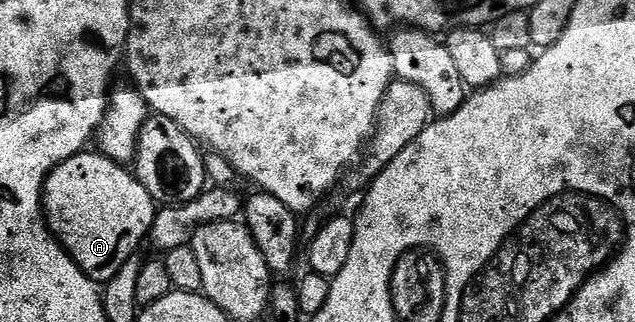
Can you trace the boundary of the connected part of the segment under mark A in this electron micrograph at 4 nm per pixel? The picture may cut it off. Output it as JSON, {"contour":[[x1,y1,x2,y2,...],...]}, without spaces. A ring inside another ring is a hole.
{"contour":[[100,152,90,153,72,156,50,171,46,178,46,187,42,190,42,208,51,234,60,245,66,247,70,259,92,281,105,284,116,276,129,257,139,253,138,245,151,237,156,203,148,188,144,188,144,184,140,184,140,180,123,163,113,162]]}

